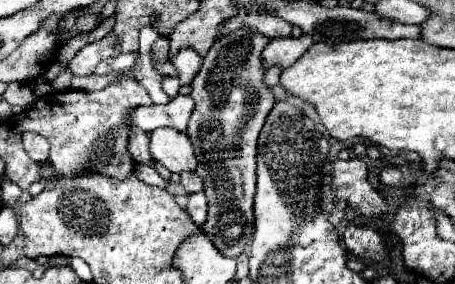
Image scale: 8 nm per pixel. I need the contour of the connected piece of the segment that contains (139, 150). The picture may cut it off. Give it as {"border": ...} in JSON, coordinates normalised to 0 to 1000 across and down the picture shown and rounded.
{"border":[[[290,451],[286,465],[286,493],[281,493],[281,535],[295,549],[295,563],[303,563],[308,577],[334,577],[334,549],[325,535],[325,472],[316,458]]]}

